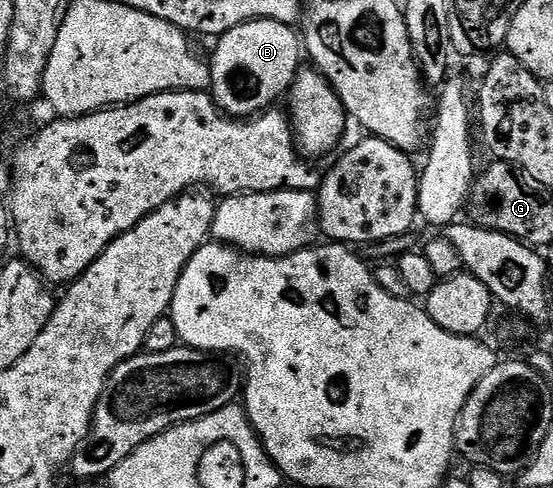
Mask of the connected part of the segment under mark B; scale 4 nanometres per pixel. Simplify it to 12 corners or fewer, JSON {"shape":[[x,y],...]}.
{"shape":[[255,20],[216,39],[211,93],[231,118],[286,97],[303,66],[294,27]]}

